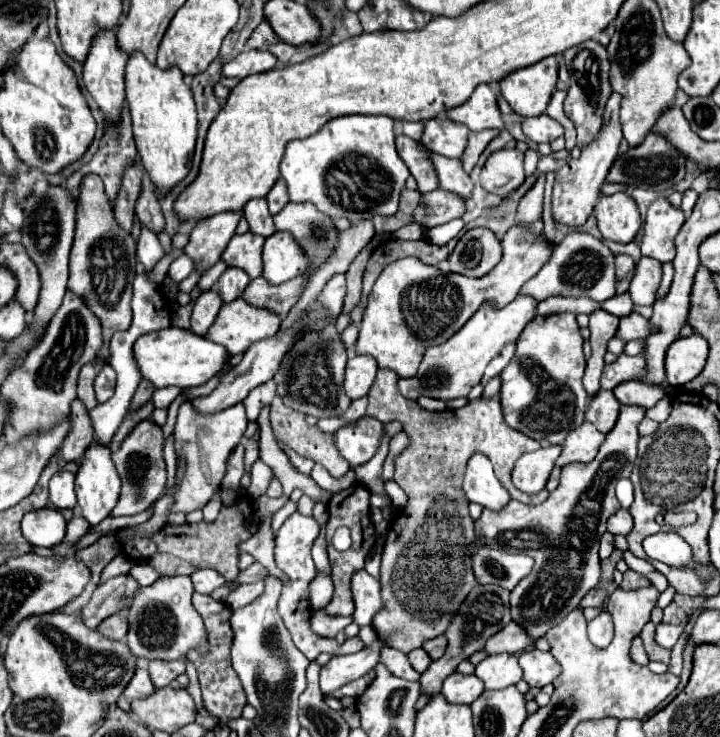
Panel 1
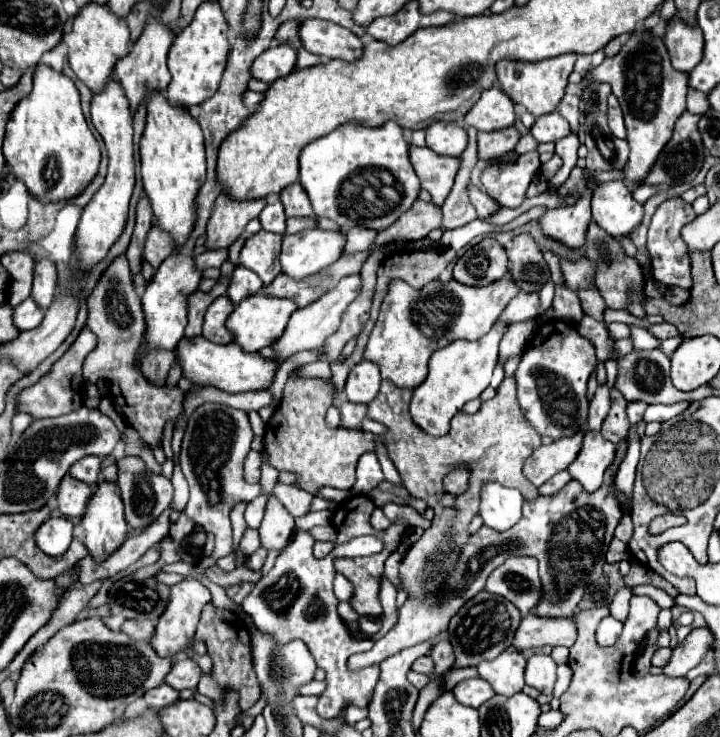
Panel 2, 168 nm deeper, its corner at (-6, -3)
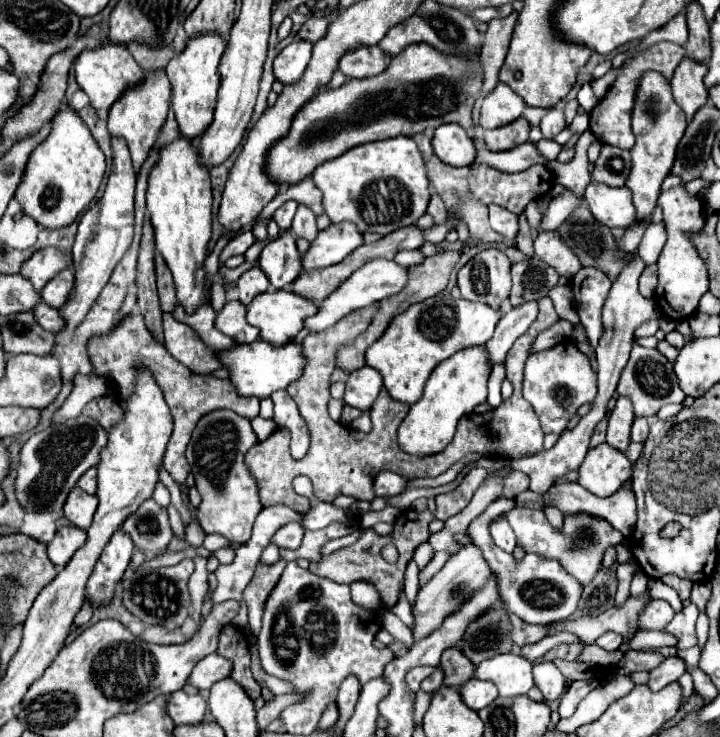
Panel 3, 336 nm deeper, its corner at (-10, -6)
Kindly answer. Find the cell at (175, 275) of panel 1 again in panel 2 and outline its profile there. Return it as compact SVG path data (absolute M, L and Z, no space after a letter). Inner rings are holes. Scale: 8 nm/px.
M216 249L216 251L206 251L196 257L198 269L208 269L208 267L220 267L228 257L228 249Z

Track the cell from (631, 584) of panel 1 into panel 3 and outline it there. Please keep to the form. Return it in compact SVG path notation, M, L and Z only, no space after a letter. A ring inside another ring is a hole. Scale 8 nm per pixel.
M662 576L660 580L662 580L664 584L668 584L668 586L672 586L672 588L678 592L680 600L688 600L688 598L690 598L692 582L688 582L688 580L682 580L682 578L678 578L678 576Z

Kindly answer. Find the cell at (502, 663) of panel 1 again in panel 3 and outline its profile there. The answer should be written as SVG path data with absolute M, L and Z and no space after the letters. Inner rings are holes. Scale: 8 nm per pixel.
M500 654L484 660L476 668L476 678L494 682L500 696L520 696L534 686L532 662L520 654Z

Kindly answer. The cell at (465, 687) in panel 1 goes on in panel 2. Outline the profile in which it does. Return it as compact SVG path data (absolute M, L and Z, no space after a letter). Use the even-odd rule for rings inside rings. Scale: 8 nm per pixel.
M476 677L476 679L466 679L466 681L458 683L452 693L456 695L458 703L478 709L484 701L488 701L494 695L494 689L492 689L492 685L488 685L488 681Z

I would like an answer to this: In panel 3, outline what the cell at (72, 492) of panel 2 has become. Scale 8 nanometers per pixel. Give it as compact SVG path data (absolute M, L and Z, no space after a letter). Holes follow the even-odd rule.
M76 486L76 488L72 488L72 492L70 492L68 498L66 498L64 516L66 516L74 526L88 530L90 524L92 524L92 516L94 516L94 512L96 512L96 506L98 506L98 498L92 496L92 494L82 492L82 490Z

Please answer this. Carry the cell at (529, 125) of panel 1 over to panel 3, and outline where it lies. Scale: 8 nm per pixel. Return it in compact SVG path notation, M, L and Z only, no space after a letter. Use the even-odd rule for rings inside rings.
M552 108L548 110L548 114L542 118L540 122L540 130L542 130L542 136L546 140L552 140L556 134L560 134L562 130L566 128L566 116L564 116L564 110L562 108Z

